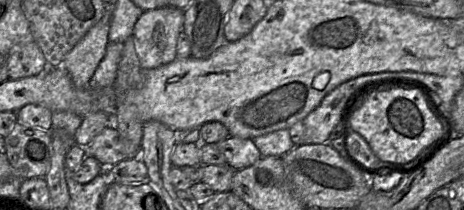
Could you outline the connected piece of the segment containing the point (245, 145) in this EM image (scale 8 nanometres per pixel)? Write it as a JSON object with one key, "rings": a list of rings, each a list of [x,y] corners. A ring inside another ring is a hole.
{"rings":[[[229,136],[216,143],[225,156],[227,164],[235,171],[240,171],[255,164],[262,155],[252,139]]]}

